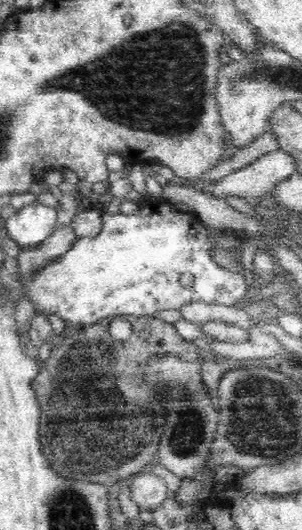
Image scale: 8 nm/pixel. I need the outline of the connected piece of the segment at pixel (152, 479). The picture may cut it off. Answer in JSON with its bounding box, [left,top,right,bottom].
[130,471,167,511]

